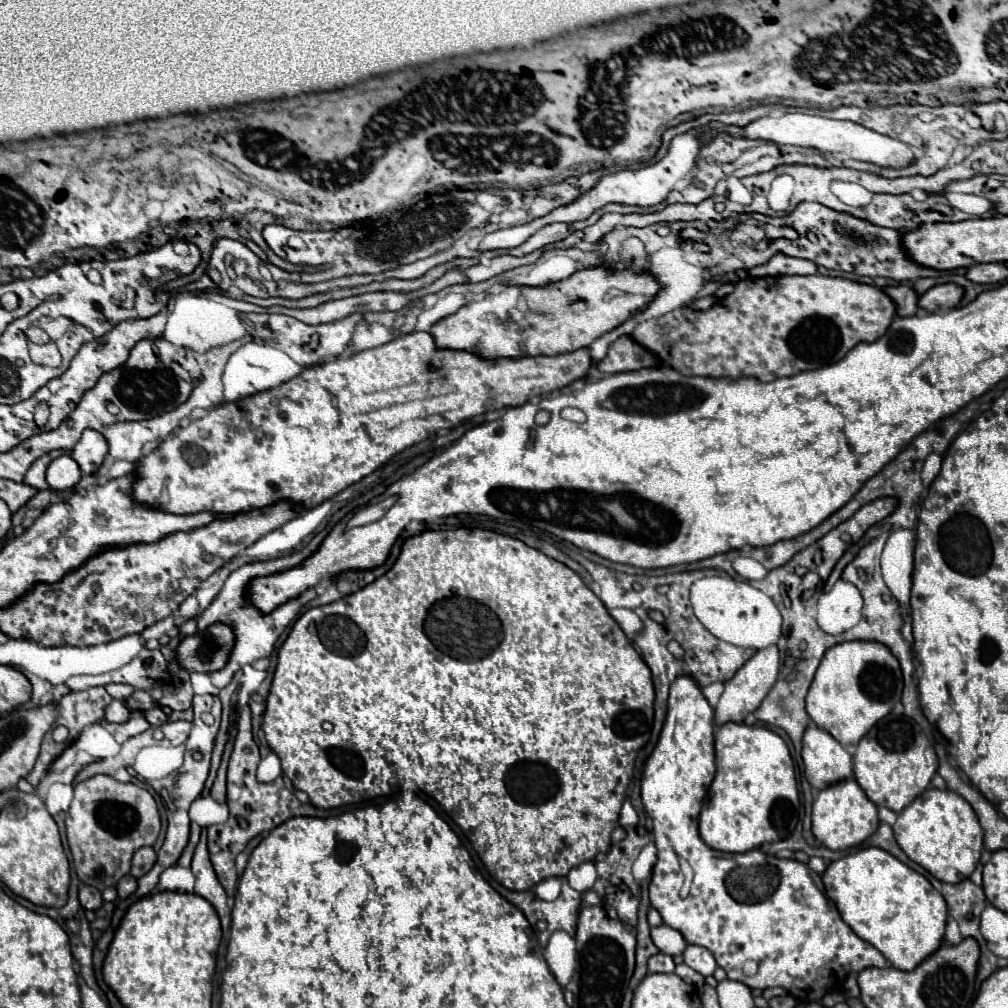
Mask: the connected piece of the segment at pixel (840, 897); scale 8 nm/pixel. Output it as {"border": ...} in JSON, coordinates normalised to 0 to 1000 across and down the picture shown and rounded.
{"border":[[[860,840],[852,842],[844,848],[838,848],[826,856],[822,856],[820,864],[816,866],[818,886],[828,896],[830,904],[834,906],[836,914],[860,936],[864,936],[868,941],[872,941],[878,951],[888,959],[896,963],[908,961],[916,951],[920,951],[928,941],[932,941],[938,926],[939,916],[939,898],[932,884],[910,864],[882,848],[880,844],[872,840]]]}

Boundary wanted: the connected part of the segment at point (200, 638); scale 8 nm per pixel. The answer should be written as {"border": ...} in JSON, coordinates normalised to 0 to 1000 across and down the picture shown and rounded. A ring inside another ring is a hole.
{"border":[[[211,618],[201,628],[180,634],[172,656],[186,668],[213,668],[225,660],[231,642],[231,624],[223,618]]]}

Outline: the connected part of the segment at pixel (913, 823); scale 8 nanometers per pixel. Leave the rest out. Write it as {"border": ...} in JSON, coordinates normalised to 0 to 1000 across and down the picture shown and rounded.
{"border":[[[922,781],[900,803],[890,809],[886,818],[888,832],[900,850],[920,862],[928,872],[938,876],[951,876],[959,872],[975,844],[975,822],[963,799],[949,787]]]}

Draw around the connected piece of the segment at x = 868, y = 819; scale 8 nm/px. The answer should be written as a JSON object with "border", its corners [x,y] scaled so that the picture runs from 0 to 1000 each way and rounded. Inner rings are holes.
{"border":[[[840,773],[813,785],[813,789],[807,795],[807,828],[811,830],[811,834],[814,834],[818,840],[826,844],[850,840],[860,830],[864,830],[870,824],[870,820],[870,799],[858,791],[848,773]]]}

